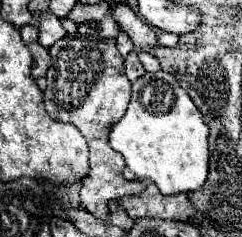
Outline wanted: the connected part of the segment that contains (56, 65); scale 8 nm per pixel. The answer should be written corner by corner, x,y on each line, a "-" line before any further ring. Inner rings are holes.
65,35
51,45
49,53
51,67
47,71
47,89
43,93
45,109
55,121
75,125
87,139
91,171
81,181
81,203
83,209
95,217
107,219
111,201
145,189
143,181
127,181
123,177
125,159
109,145
109,131
125,115
131,97
131,83
125,77
123,57
115,45
87,35

